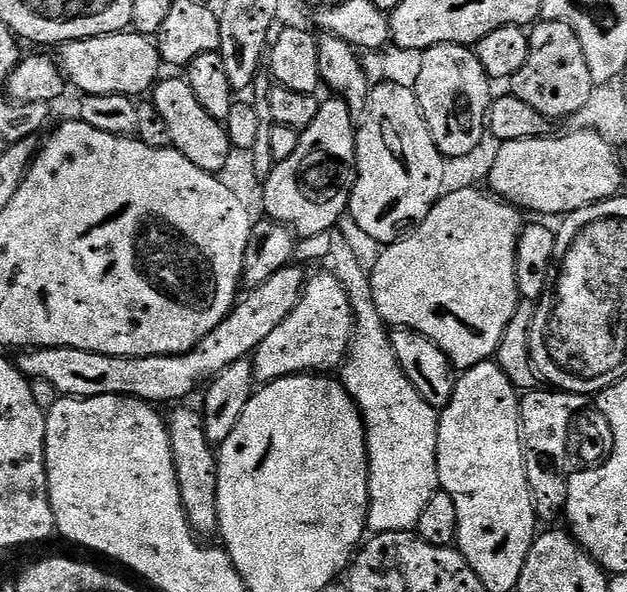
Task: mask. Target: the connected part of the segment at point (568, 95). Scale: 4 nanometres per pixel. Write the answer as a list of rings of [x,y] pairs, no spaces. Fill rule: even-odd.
[[[542,20],[529,31],[529,35],[528,58],[524,60],[524,66],[520,68],[520,72],[516,72],[514,77],[509,79],[509,93],[524,100],[524,104],[536,108],[536,112],[543,114],[547,120],[578,116],[592,95],[595,84],[592,80],[592,72],[588,72],[588,60],[584,60],[584,48],[580,40],[576,40],[576,32],[572,32],[572,28],[568,28],[566,22]]]

